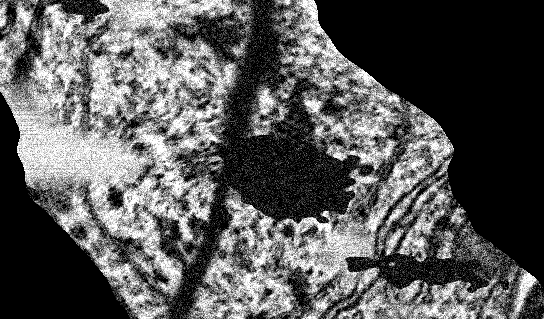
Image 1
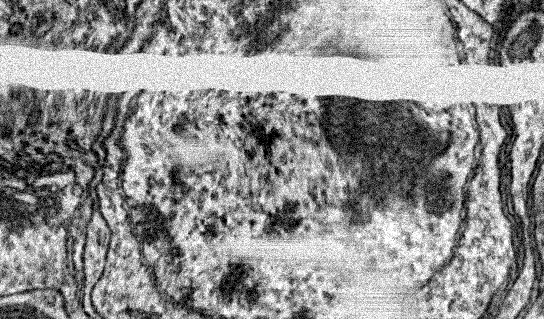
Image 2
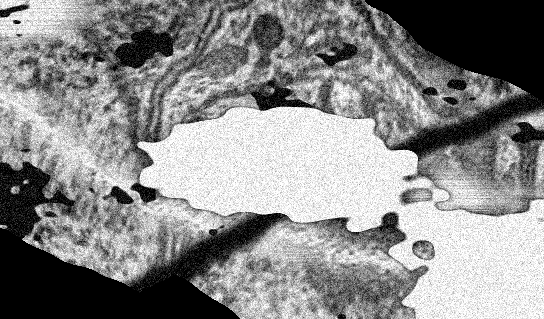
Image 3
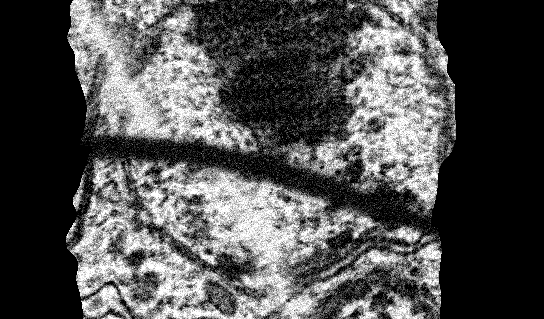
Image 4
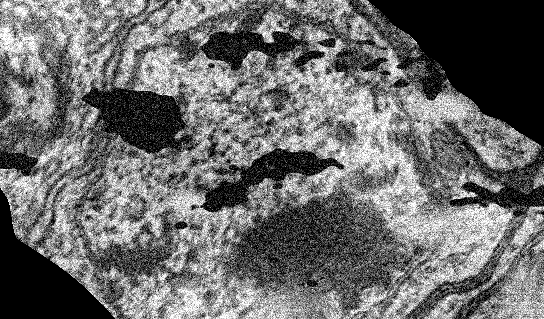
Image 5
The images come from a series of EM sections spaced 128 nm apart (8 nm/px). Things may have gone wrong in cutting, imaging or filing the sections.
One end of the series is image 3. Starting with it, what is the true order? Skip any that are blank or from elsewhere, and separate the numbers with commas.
3, 4, 5, 2, 1

